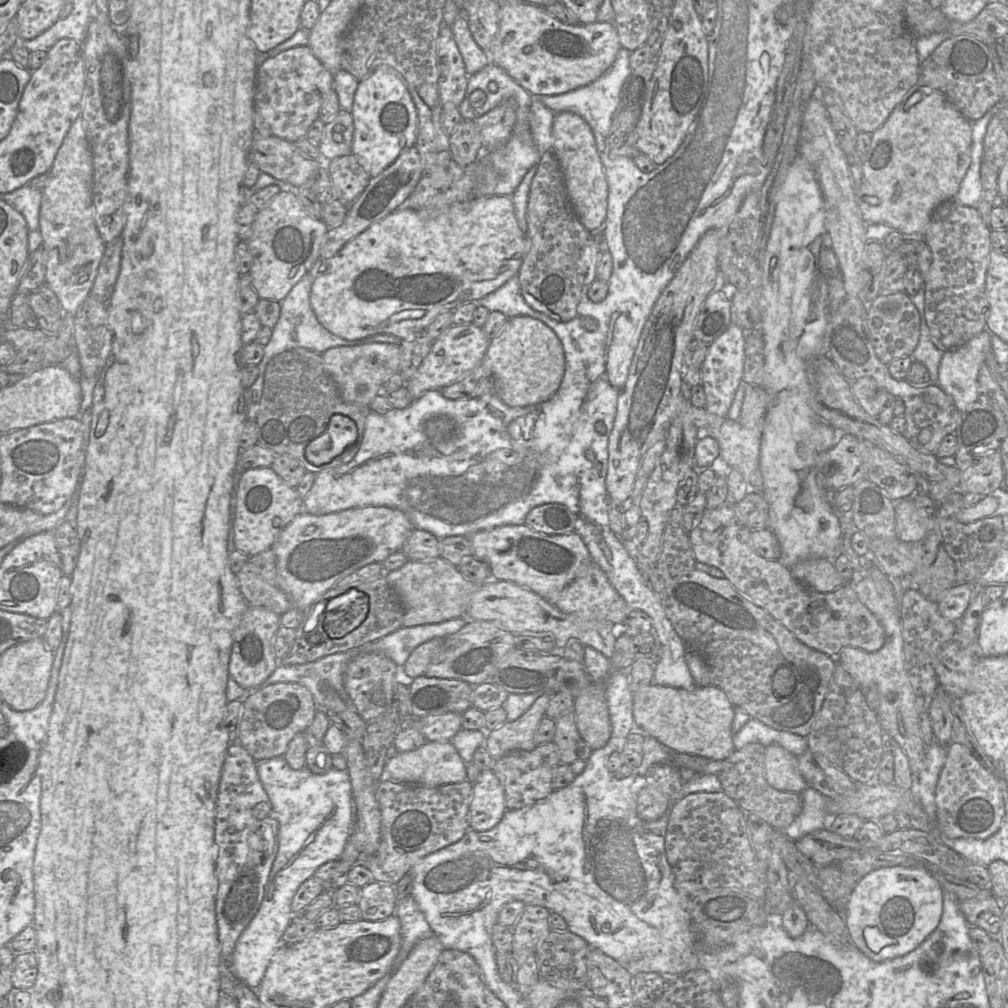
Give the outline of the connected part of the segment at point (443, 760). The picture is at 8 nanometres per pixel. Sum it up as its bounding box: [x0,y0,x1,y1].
[383,741,467,787]

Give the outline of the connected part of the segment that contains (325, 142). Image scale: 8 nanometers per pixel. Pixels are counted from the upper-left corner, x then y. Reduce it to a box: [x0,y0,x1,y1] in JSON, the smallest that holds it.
[319,108,354,160]

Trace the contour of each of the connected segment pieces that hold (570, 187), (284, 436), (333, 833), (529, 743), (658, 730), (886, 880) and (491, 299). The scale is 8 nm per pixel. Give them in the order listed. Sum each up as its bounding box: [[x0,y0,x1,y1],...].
[[551,111,608,233],[256,347,372,473],[227,757,354,989],[484,693,551,760],[633,684,734,760],[843,865,944,962],[472,275,544,322]]

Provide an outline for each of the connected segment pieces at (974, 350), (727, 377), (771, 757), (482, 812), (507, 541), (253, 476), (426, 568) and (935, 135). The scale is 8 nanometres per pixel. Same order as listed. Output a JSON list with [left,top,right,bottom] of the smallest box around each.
[[937,329,992,412],[700,323,747,417],[764,744,808,793],[469,769,507,832],[466,524,593,605],[232,467,303,557],[385,557,479,627],[856,85,972,239]]

